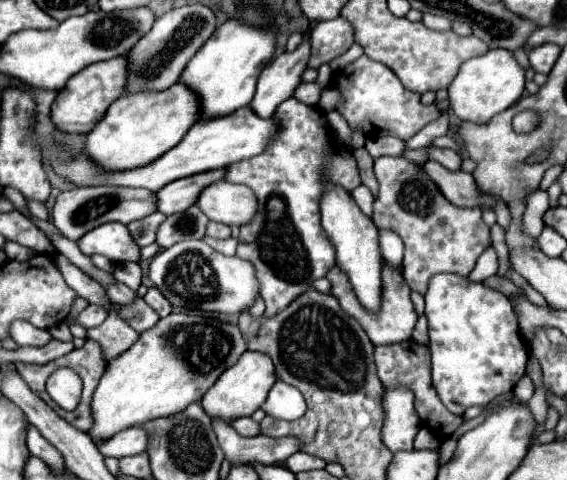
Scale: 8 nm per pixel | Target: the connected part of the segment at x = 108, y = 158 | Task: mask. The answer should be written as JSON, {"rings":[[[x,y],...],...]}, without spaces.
{"rings":[[[176,82],[164,92],[136,92],[122,96],[108,108],[106,116],[88,134],[84,150],[98,166],[112,172],[140,168],[162,156],[162,152],[168,152],[168,148],[174,148],[198,118],[200,98],[184,82]]]}

